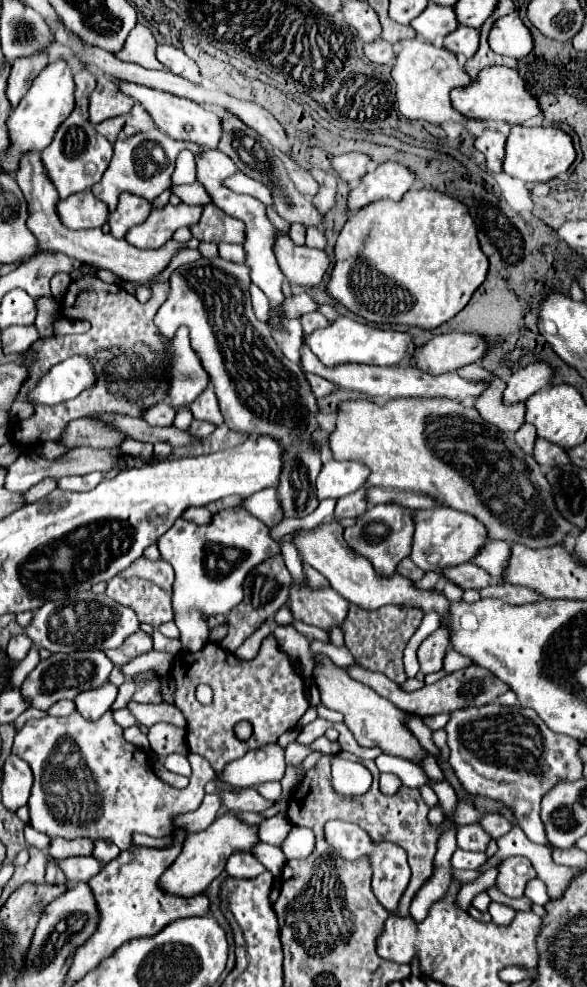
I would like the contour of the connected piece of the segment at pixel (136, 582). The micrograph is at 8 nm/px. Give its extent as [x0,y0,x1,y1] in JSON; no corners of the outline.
[106,557,174,627]

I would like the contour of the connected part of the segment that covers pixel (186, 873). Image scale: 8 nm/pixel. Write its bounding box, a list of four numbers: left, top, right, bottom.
[158,811,258,897]

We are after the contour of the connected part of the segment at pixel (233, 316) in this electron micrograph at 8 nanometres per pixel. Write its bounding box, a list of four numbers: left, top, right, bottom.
[154,259,322,517]

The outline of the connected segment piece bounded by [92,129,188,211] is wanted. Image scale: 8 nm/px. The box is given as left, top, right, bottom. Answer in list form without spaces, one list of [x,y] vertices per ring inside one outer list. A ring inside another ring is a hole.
[[[160,129],[142,131],[142,133],[136,133],[122,141],[116,141],[114,157],[112,157],[108,169],[104,171],[102,181],[98,185],[94,185],[94,189],[92,189],[94,197],[104,201],[110,211],[116,209],[118,195],[122,191],[130,191],[130,193],[136,193],[136,195],[152,201],[154,197],[158,197],[162,191],[166,191],[170,187],[170,175],[174,171],[176,157],[182,149],[188,149],[186,141],[170,139]]]

